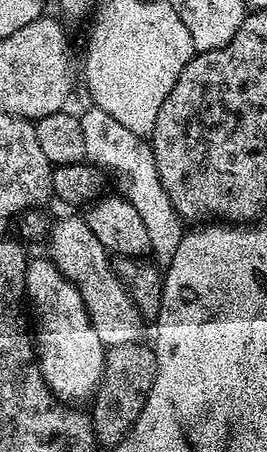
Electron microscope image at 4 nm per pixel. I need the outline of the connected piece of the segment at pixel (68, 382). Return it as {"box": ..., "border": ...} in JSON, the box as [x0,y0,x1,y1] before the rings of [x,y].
{"box":[24,258,106,406],"border":[[[48,258],[33,259],[29,263],[24,279],[24,291],[30,305],[30,316],[34,321],[34,351],[46,386],[57,400],[69,406],[79,405],[79,400],[91,401],[103,378],[106,347],[94,332],[82,294]]]}

